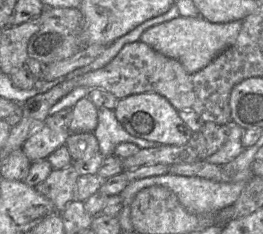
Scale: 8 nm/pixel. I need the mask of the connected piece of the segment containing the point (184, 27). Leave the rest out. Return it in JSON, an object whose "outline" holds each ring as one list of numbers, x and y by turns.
{"outline":[[179,16,148,28,142,33,139,41,156,52,179,61,188,73,195,73,206,67,217,55,236,41,242,25,243,20,211,23,201,16]]}

